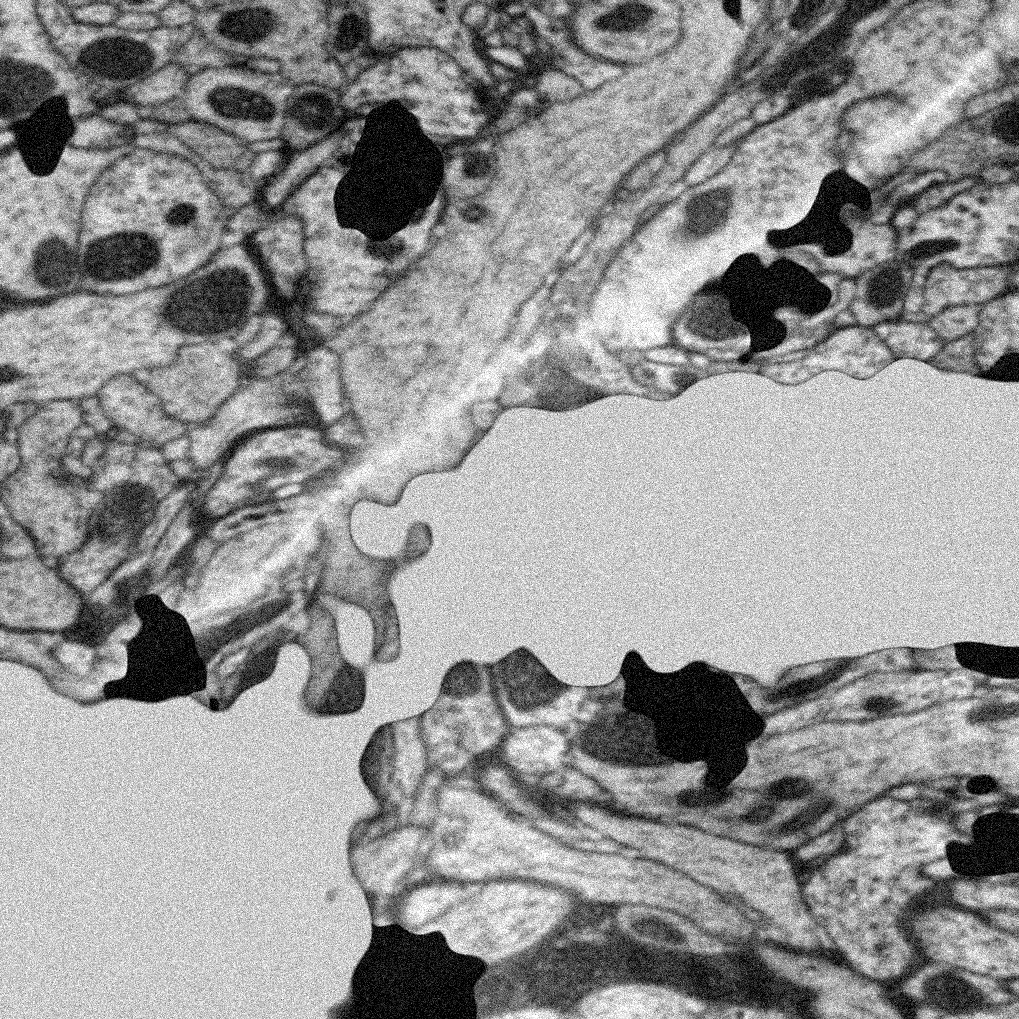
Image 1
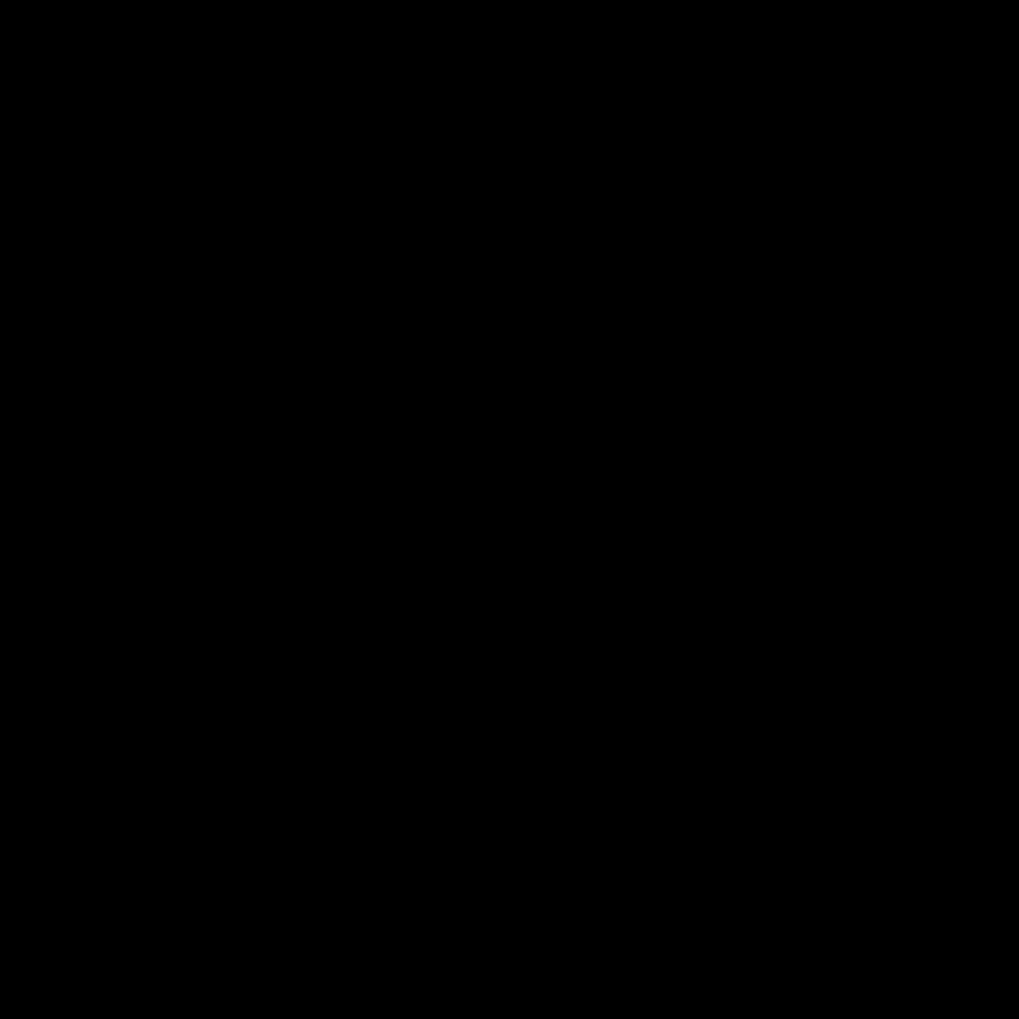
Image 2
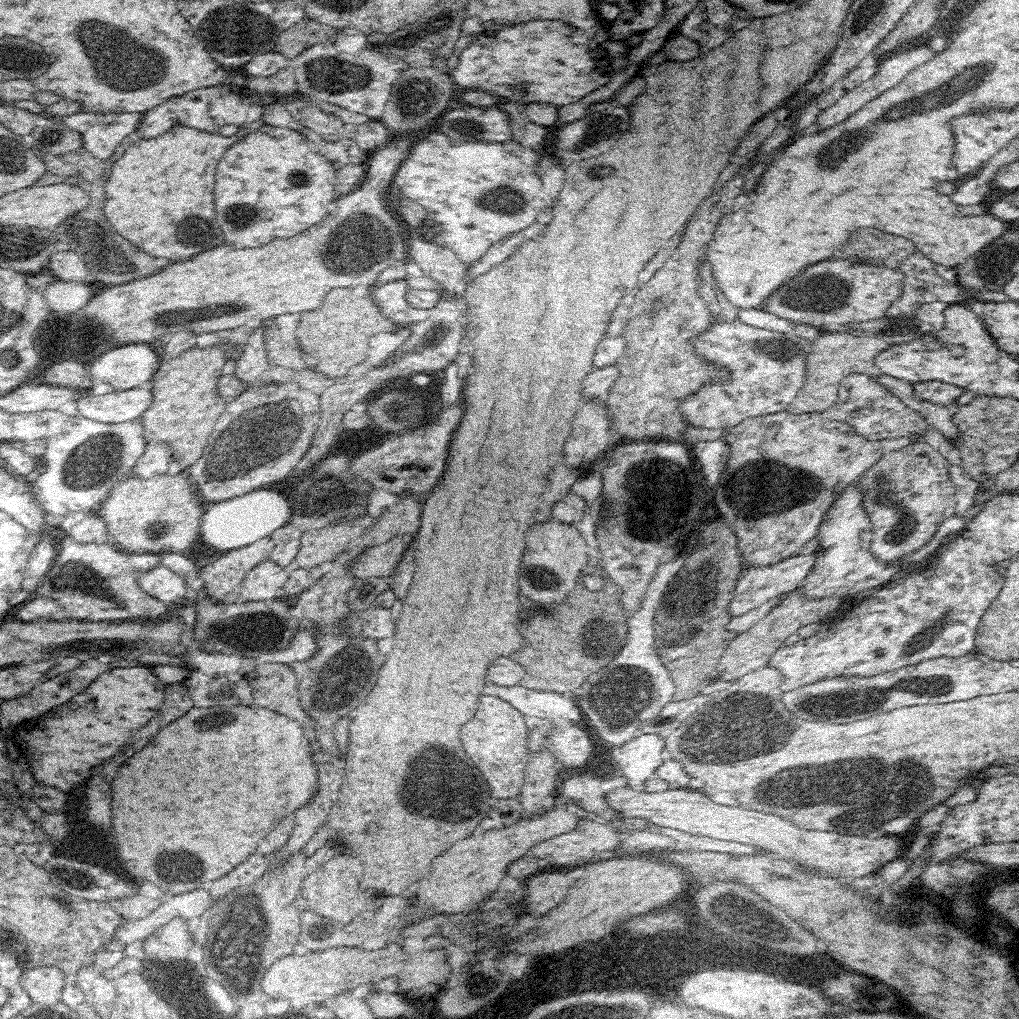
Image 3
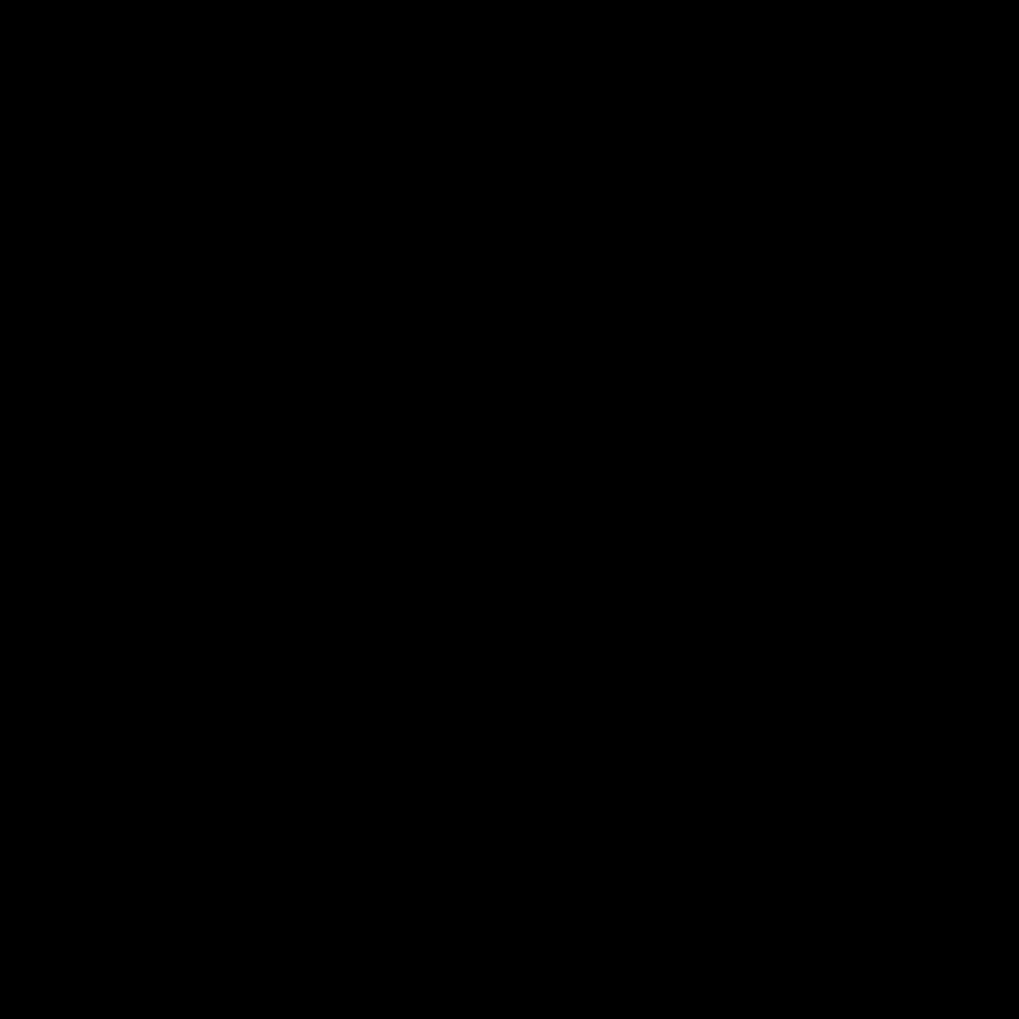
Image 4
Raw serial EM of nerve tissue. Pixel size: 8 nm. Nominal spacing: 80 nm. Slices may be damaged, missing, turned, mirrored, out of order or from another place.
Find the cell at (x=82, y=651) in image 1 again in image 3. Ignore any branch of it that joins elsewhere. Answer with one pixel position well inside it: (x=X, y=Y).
(x=169, y=587)

